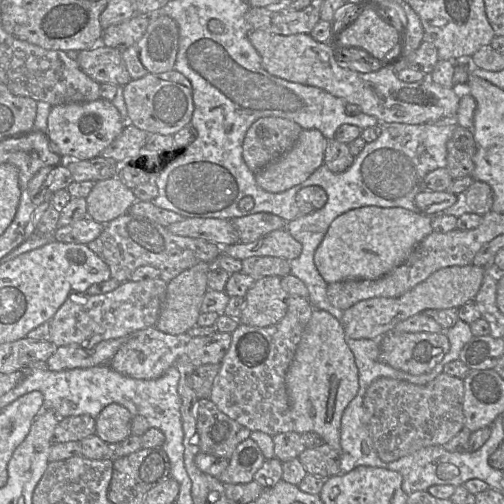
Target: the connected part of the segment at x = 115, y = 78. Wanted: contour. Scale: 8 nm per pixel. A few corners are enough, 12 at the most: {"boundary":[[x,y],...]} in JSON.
{"boundary":[[98,44],[80,51],[81,70],[99,84],[130,80],[122,51]]}

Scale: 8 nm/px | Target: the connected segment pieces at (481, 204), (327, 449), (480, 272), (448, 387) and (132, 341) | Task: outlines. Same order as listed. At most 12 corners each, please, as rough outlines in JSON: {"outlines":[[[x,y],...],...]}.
{"outlines":[[[474,180],[457,201],[439,214],[483,216],[492,209],[493,190]],[[325,443],[298,456],[308,474],[341,474],[341,454]],[[451,266],[399,297],[343,311],[348,338],[379,340],[427,309],[474,301],[485,268]],[[378,378],[362,426],[393,462],[465,428],[463,380]],[[136,331],[109,361],[135,379],[221,363],[231,333]]]}

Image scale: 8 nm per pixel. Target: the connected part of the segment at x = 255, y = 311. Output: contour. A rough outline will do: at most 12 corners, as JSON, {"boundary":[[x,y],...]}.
{"boundary":[[281,278],[255,281],[240,324],[268,327],[285,316]]}

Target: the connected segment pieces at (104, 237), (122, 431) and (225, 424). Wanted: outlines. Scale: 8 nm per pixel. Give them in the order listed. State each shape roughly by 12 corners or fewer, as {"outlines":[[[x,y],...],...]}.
{"outlines":[[[129,212],[87,246],[111,278],[153,266],[167,284],[222,248]],[[108,404],[95,418],[95,434],[107,444],[131,435],[132,417]],[[198,399],[200,451],[229,460],[251,430]]]}

